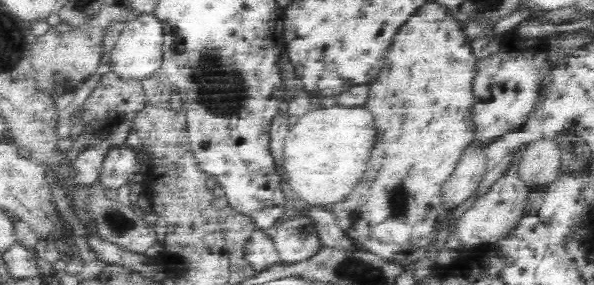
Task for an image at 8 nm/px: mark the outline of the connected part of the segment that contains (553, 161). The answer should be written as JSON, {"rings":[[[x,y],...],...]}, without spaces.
{"rings":[[[541,139],[525,145],[516,158],[519,177],[529,189],[552,182],[561,170],[561,153],[555,141]]]}

